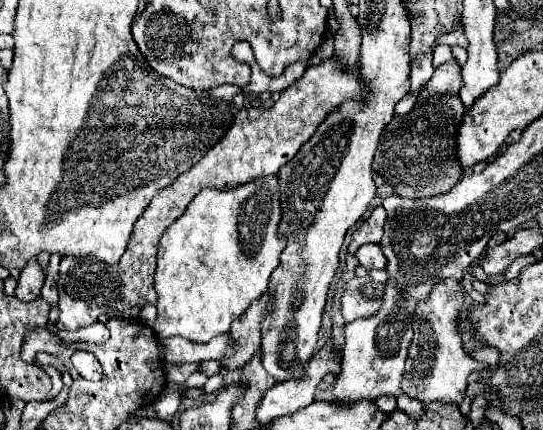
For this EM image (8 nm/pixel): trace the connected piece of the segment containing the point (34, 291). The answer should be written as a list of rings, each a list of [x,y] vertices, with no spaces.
[[[32,258],[26,268],[20,272],[20,278],[18,278],[18,286],[16,286],[16,298],[22,300],[22,302],[30,302],[34,298],[40,296],[40,288],[44,284],[44,270],[42,266],[38,264],[36,258]]]

